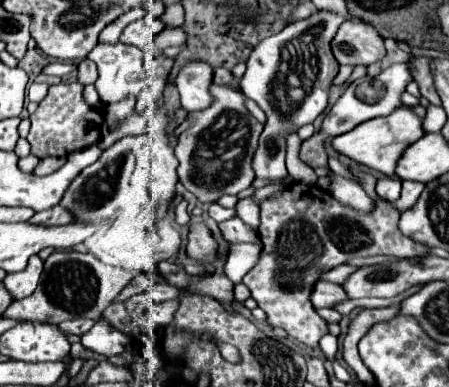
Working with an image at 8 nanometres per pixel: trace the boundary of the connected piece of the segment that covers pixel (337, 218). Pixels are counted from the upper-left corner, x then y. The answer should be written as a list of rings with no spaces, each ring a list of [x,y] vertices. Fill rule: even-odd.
[[[350,169],[360,187],[366,187],[366,195],[374,199],[376,209],[368,213],[352,211],[344,203],[332,199],[326,189],[294,181],[284,191],[278,191],[260,203],[260,225],[258,234],[264,249],[258,265],[244,277],[244,285],[250,289],[258,307],[264,309],[266,321],[272,327],[282,327],[288,337],[302,341],[308,347],[316,347],[320,337],[328,333],[326,321],[314,311],[310,293],[320,275],[336,265],[346,263],[352,257],[386,255],[398,259],[422,257],[430,249],[404,237],[398,229],[400,211],[378,199],[374,191],[376,177]]]

